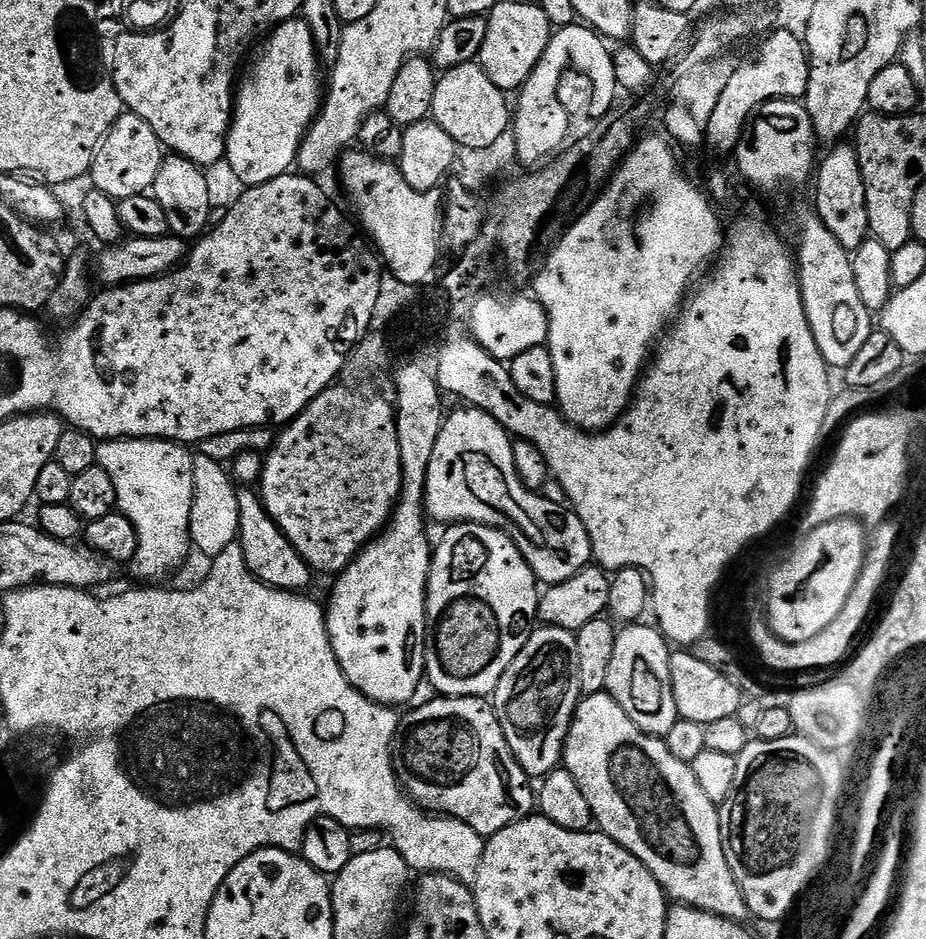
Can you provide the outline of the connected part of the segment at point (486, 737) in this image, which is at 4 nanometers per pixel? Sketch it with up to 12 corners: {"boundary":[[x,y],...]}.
{"boundary":[[446,696],[404,712],[400,787],[490,837],[533,815],[496,709]]}

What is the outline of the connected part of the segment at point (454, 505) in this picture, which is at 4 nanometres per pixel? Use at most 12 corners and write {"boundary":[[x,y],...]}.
{"boundary":[[461,407],[430,454],[440,526],[501,528],[541,585],[593,563],[571,507],[527,488],[513,437]]}

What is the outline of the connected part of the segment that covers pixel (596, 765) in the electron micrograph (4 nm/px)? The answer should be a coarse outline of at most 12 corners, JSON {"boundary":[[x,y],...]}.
{"boundary":[[607,691],[564,743],[595,827],[675,903],[749,919],[719,807]]}

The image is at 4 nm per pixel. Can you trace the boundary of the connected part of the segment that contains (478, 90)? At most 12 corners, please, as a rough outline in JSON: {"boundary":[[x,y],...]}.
{"boundary":[[479,63],[437,79],[431,119],[456,145],[487,148],[510,100]]}

